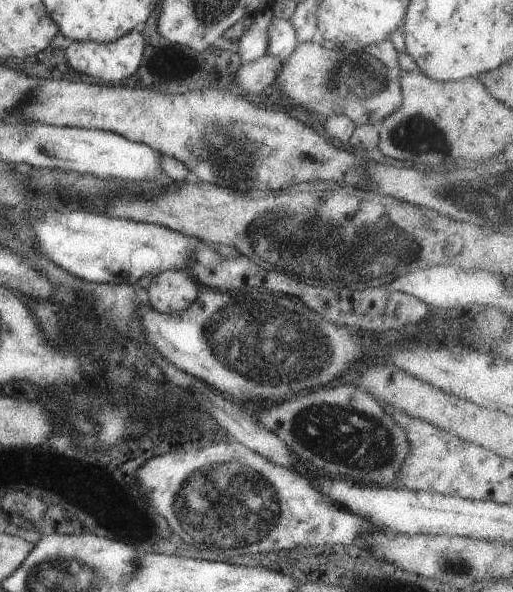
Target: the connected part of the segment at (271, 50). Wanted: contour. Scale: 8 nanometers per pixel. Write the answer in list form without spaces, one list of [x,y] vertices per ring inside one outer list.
[[[275,16],[269,24],[268,34],[267,55],[276,57],[280,61],[286,60],[299,44],[295,28],[289,20]]]

